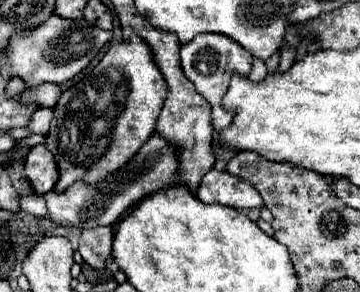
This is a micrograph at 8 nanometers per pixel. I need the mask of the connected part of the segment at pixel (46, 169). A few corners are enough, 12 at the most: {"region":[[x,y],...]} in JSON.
{"region":[[43,144],[25,158],[25,178],[37,196],[55,188],[59,170]]}

